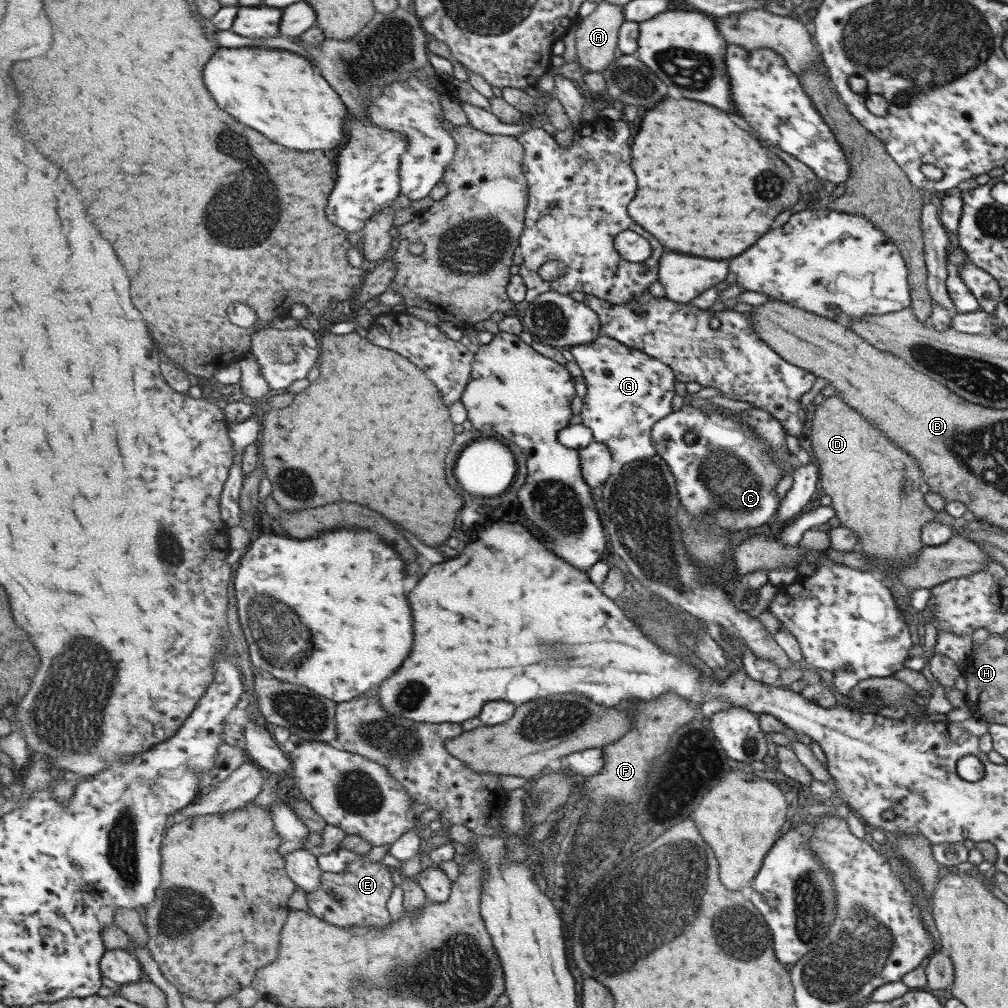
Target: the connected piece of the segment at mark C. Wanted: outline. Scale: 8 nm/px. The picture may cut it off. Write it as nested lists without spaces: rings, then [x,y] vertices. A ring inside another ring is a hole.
[[[684,405],[683,408],[681,408],[681,410],[679,410],[678,412],[673,412],[672,414],[669,414],[667,417],[663,417],[660,418],[659,421],[656,422],[656,425],[654,425],[652,427],[652,443],[655,444],[655,449],[656,449],[656,455],[660,456],[662,459],[664,459],[664,461],[667,463],[669,470],[672,471],[673,477],[675,478],[676,481],[676,493],[679,495],[679,500],[680,500],[680,506],[683,506],[683,508],[685,508],[685,514],[689,514],[692,516],[692,521],[693,521],[693,516],[695,516],[695,522],[697,521],[701,521],[701,514],[705,515],[705,514],[709,514],[711,515],[716,522],[714,522],[714,525],[717,525],[720,529],[725,529],[726,531],[729,532],[740,532],[740,531],[746,531],[748,533],[753,533],[754,531],[761,531],[763,529],[768,529],[769,525],[771,525],[771,517],[773,516],[773,514],[776,513],[777,508],[778,508],[778,504],[779,504],[779,500],[776,497],[775,494],[775,485],[777,484],[777,482],[780,480],[781,478],[781,472],[782,470],[780,470],[780,468],[778,467],[778,464],[776,464],[776,462],[774,462],[774,460],[772,460],[772,456],[780,449],[783,448],[783,446],[785,446],[785,436],[786,436],[786,432],[783,429],[783,427],[781,427],[780,422],[776,419],[773,418],[773,415],[769,415],[767,412],[764,412],[763,410],[757,409],[757,408],[751,408],[747,411],[743,411],[741,413],[737,413],[736,416],[724,416],[724,415],[719,415],[719,413],[701,413],[701,411],[699,411],[699,409],[695,408],[695,407],[691,407],[690,405]],[[686,432],[692,432],[695,435],[695,440],[693,441],[692,444],[685,444],[685,442],[683,442],[683,435]]]

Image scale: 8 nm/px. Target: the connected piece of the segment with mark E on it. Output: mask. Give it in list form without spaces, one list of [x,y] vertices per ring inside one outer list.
[[[363,860],[348,862],[338,874],[324,873],[321,888],[315,893],[308,894],[309,912],[346,929],[353,927],[384,929],[392,923],[391,914],[387,910],[387,902],[395,887],[392,873],[393,870],[381,862],[371,864]]]

